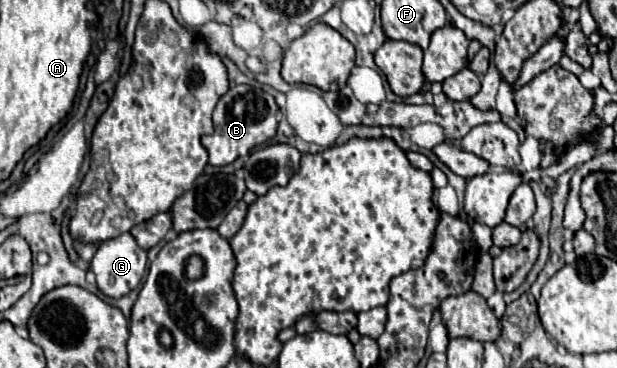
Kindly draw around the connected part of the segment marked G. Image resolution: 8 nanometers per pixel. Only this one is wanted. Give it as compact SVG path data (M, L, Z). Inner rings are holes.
M130 232L120 234L118 238L110 238L98 246L98 250L90 262L90 270L96 274L96 284L102 294L106 294L110 298L120 298L140 284L140 280L146 272L146 250L138 246L138 242L134 240L134 236Z

